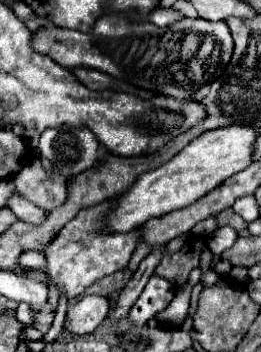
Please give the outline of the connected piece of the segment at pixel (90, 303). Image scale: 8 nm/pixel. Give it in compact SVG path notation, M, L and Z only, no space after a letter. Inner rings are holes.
M84 295L80 301L68 307L64 331L72 335L88 335L92 333L106 317L110 301L100 295Z

